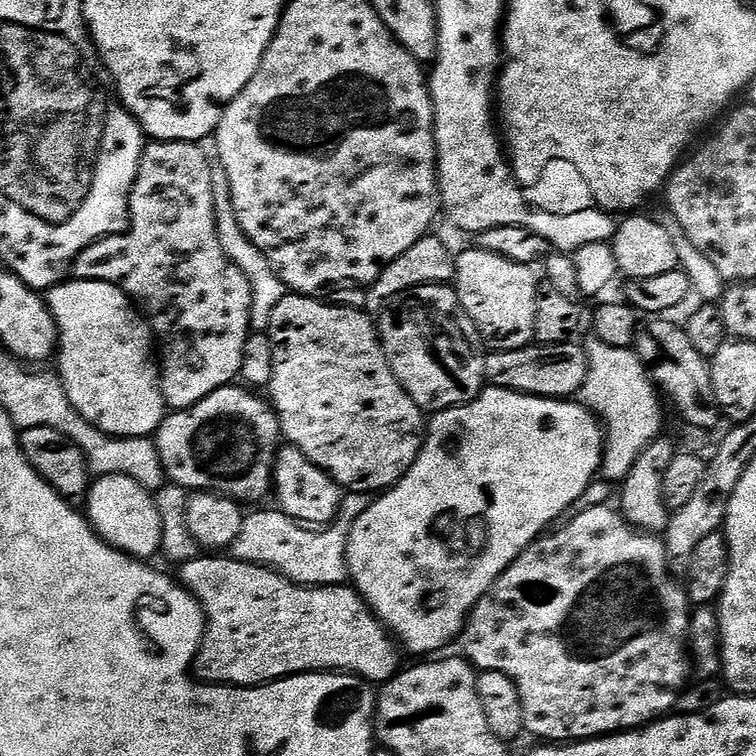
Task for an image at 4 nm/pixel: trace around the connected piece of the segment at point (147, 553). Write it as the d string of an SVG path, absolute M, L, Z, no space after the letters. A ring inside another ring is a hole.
M101 476L93 479L92 487L88 489L86 501L86 515L92 529L110 546L122 550L127 556L134 556L137 560L151 561L152 555L160 552L162 542L162 518L158 518L158 506L153 493L146 491L134 478L125 476Z

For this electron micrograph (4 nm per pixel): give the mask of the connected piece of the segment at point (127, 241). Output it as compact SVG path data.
M182 140L149 143L140 159L128 199L128 214L128 231L118 236L103 236L86 246L72 264L71 275L77 280L105 280L130 297L144 313L158 341L160 389L164 391L165 405L172 410L193 408L202 398L229 387L239 377L242 350L252 326L250 282L246 274L226 258L226 250L222 250L222 242L218 242L212 164L203 147Z

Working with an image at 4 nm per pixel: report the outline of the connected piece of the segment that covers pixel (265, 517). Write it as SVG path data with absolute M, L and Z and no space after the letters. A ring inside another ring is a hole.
M348 492L341 499L340 515L327 526L305 526L292 520L279 510L272 512L249 511L242 522L242 534L234 538L230 555L234 560L247 564L263 564L265 568L279 572L295 584L307 584L321 588L335 584L347 585L348 532L352 523L368 509L369 497L362 492Z

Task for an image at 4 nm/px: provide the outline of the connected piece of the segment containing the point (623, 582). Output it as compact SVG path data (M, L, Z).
M608 504L594 506L592 510L583 511L578 518L574 518L568 525L564 525L561 528L549 531L547 534L540 537L539 540L535 540L533 544L527 548L527 550L515 560L512 565L507 568L502 575L494 582L494 586L490 591L483 596L483 598L476 603L472 608L472 613L468 616L468 623L464 626L462 633L462 641L464 640L464 652L463 655L467 657L469 661L480 672L501 672L506 674L506 678L510 678L514 682L514 686L518 686L518 694L522 698L522 718L524 719L524 731L530 737L537 736L537 741L540 742L575 742L577 740L595 740L597 736L611 736L621 730L631 730L639 728L646 724L651 724L671 713L673 709L679 705L680 695L683 694L686 685L689 683L688 672L690 676L690 637L688 634L688 627L692 621L690 615L690 601L688 599L688 593L682 587L681 581L677 577L673 576L668 567L668 551L664 549L663 539L659 535L642 532L639 528L635 528L629 520L624 517L624 513L617 510L615 507Z

